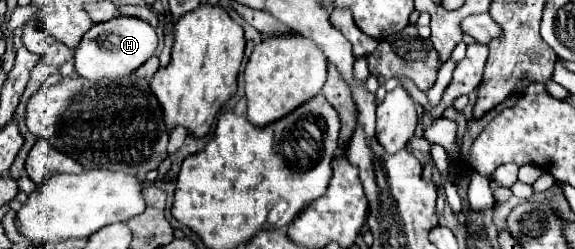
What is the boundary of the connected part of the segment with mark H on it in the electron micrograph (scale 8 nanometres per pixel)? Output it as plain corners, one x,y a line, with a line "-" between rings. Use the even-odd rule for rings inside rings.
117,16
113,20
93,24
93,28
89,28
89,32
83,36
81,44
75,50
75,72
87,80
121,78
149,60
155,54
155,48
157,32
151,24
131,16

